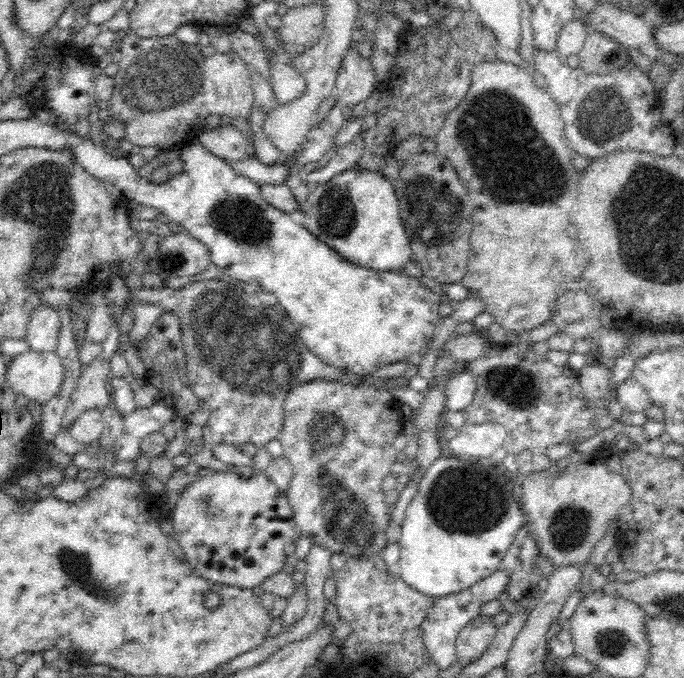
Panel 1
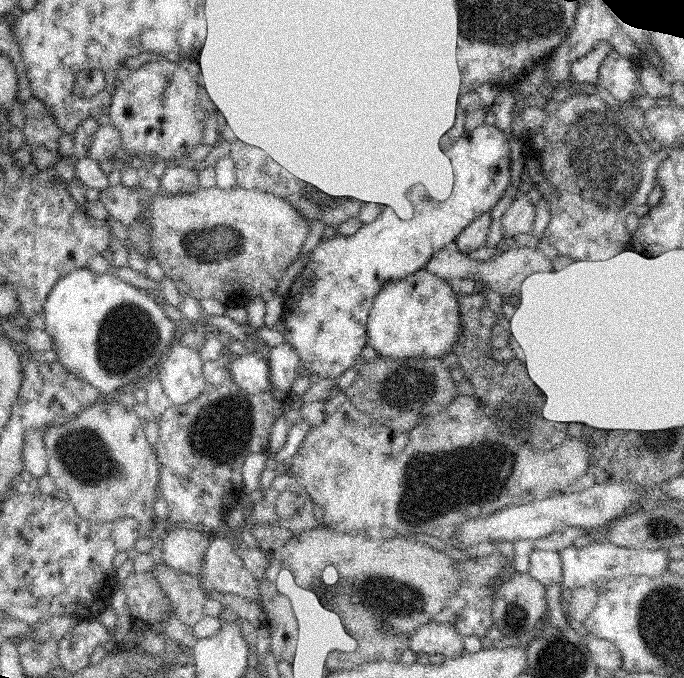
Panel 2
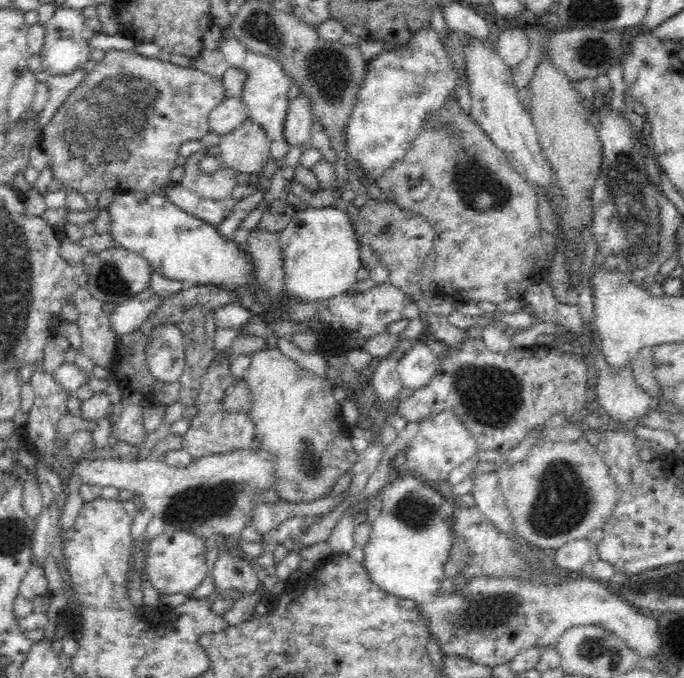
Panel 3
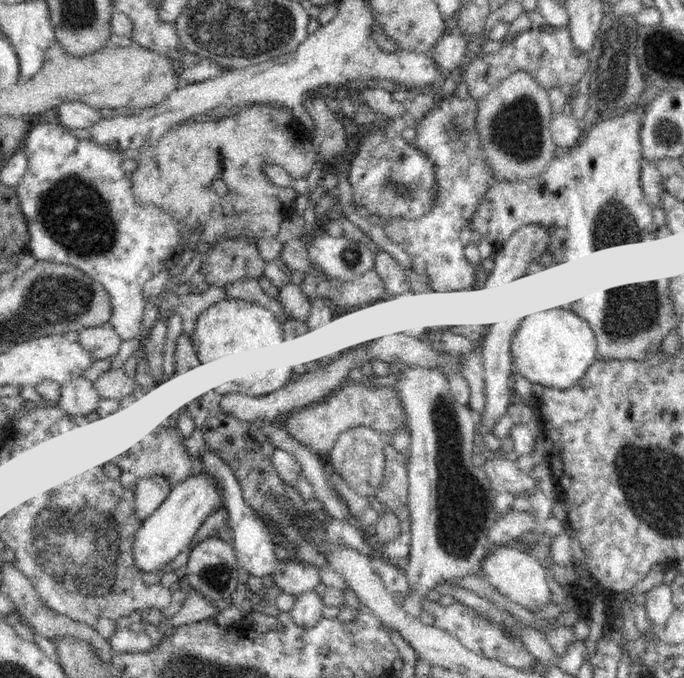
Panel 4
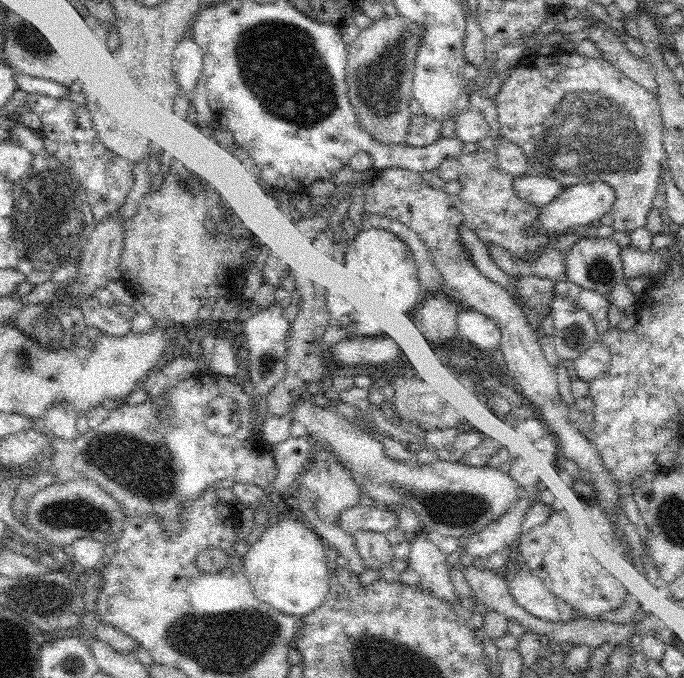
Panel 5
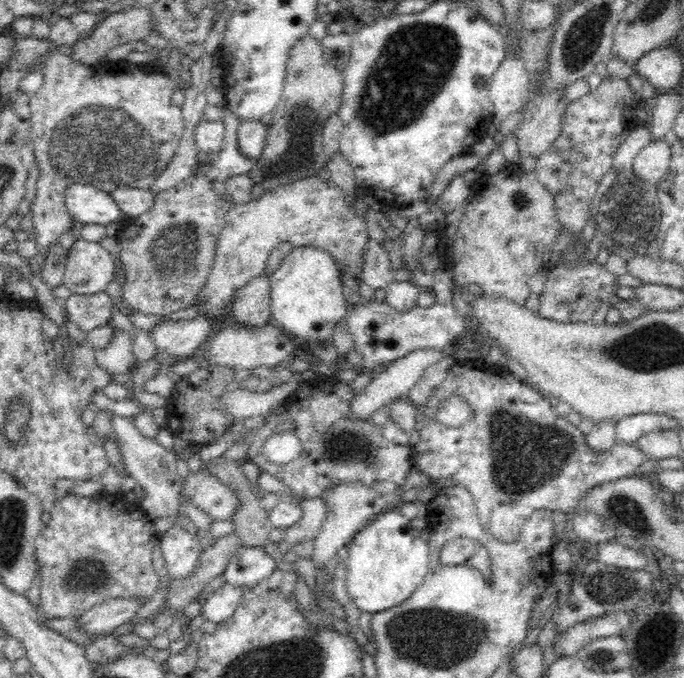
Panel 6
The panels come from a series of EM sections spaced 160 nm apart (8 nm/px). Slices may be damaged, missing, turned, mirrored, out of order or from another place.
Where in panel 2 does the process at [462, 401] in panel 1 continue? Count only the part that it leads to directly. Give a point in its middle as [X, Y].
[251, 371]

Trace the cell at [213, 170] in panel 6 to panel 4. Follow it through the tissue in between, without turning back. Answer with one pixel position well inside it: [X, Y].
[79, 201]

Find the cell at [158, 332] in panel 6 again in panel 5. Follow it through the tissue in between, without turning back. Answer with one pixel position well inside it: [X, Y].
[477, 329]

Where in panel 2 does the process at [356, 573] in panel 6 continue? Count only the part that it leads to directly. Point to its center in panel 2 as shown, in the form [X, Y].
[107, 332]

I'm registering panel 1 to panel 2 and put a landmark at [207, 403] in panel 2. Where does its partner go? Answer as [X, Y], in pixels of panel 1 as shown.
[494, 410]

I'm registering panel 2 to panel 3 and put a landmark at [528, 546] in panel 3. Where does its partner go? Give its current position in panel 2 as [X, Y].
[60, 426]

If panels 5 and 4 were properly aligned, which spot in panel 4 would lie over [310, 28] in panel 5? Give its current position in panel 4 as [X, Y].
[27, 233]

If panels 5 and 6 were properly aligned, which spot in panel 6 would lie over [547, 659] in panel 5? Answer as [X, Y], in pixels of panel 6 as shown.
[132, 655]

